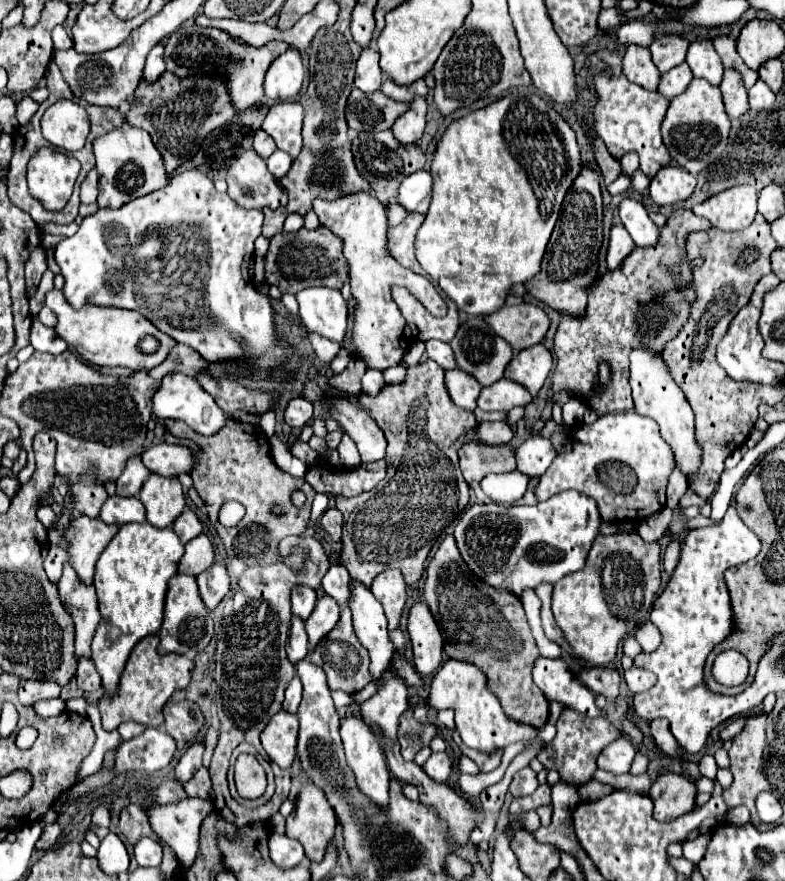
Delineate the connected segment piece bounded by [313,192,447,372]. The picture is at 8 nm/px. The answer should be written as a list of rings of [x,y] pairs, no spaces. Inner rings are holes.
[[[359,192],[359,196],[343,196],[335,202],[315,200],[313,210],[321,226],[329,228],[337,236],[343,236],[343,254],[349,264],[351,294],[355,300],[351,336],[351,342],[355,346],[355,358],[363,360],[367,368],[375,368],[381,372],[391,366],[397,366],[407,350],[407,346],[401,344],[407,324],[391,298],[391,284],[409,288],[415,294],[415,298],[437,318],[447,314],[445,300],[439,296],[439,292],[427,278],[415,274],[409,268],[403,268],[387,252],[387,210],[375,196]]]

